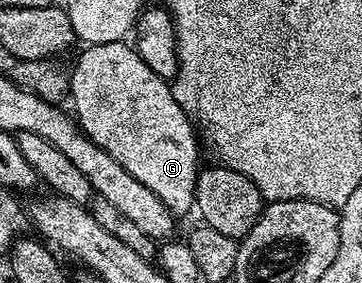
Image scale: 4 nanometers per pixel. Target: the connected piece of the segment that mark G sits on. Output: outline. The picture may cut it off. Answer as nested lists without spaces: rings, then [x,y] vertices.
[[[125,40],[90,44],[80,50],[81,57],[71,68],[69,91],[72,111],[81,131],[107,150],[107,154],[111,154],[111,158],[127,170],[127,174],[139,178],[139,182],[143,182],[143,186],[147,186],[147,190],[151,190],[151,194],[155,194],[155,198],[159,198],[159,202],[163,202],[174,217],[181,218],[184,212],[192,213],[197,198],[199,136],[190,113],[177,99],[174,89],[165,85],[168,84],[166,77],[155,74],[155,70],[143,62],[136,47]]]

